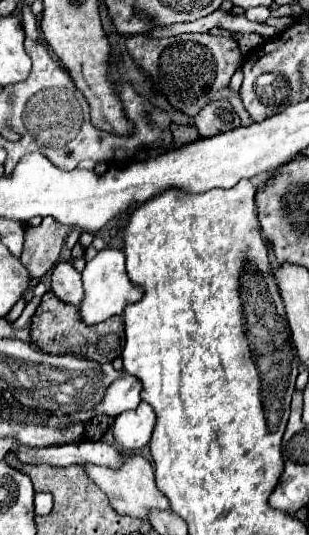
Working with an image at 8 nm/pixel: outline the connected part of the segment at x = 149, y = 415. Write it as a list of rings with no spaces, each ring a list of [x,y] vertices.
[[[140,402],[136,410],[124,412],[114,420],[112,434],[114,440],[124,448],[124,450],[136,450],[142,448],[150,442],[150,434],[154,430],[154,410],[150,404]]]

